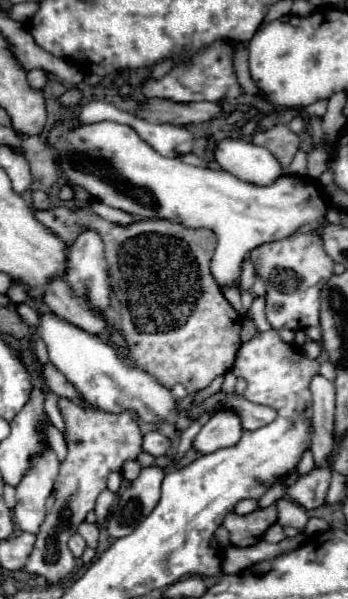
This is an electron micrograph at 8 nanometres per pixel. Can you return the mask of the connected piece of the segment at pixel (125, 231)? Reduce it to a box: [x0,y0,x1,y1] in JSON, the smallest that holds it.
[35,206,243,394]

